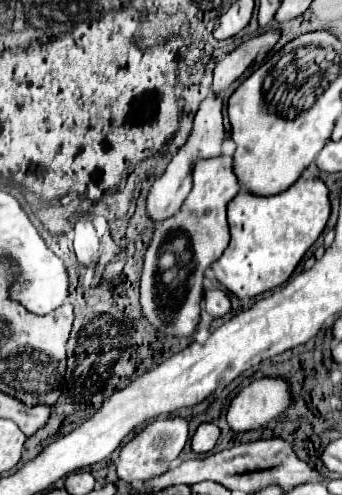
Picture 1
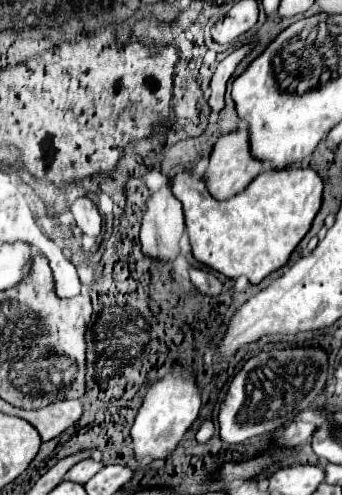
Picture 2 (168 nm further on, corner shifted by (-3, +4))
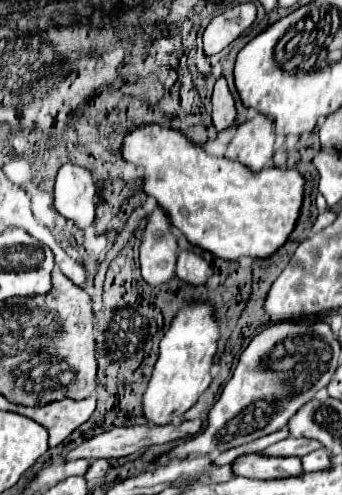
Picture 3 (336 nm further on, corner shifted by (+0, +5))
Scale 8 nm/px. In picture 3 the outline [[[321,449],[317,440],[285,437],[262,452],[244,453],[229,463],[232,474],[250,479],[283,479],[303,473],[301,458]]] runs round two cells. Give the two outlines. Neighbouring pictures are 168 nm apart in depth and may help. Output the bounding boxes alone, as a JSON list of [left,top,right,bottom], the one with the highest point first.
[[261,436,321,458],[229,453,303,479]]

